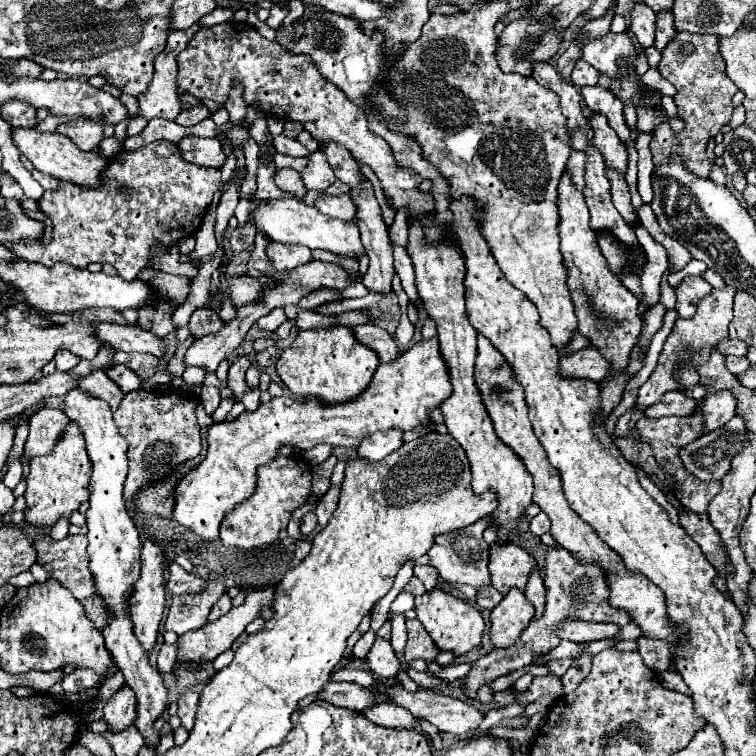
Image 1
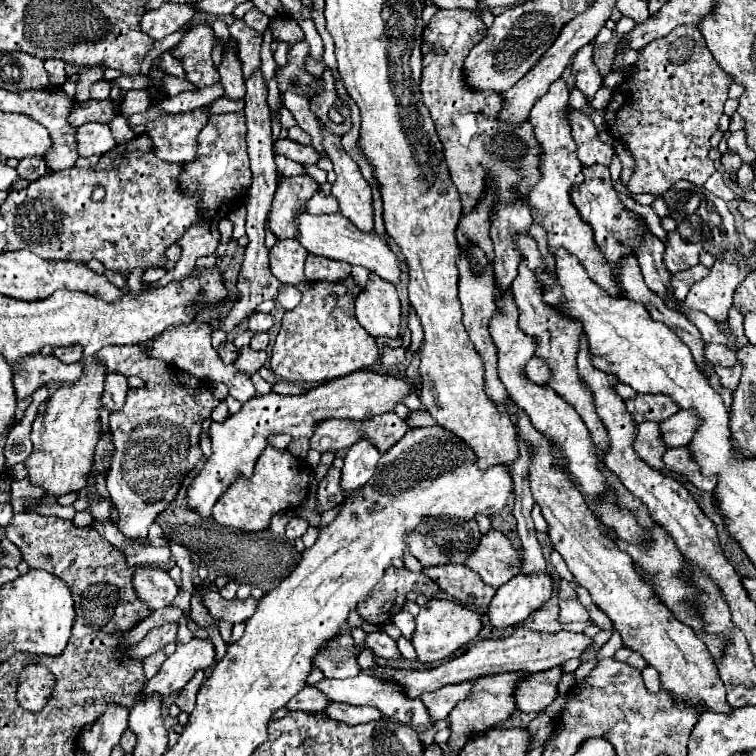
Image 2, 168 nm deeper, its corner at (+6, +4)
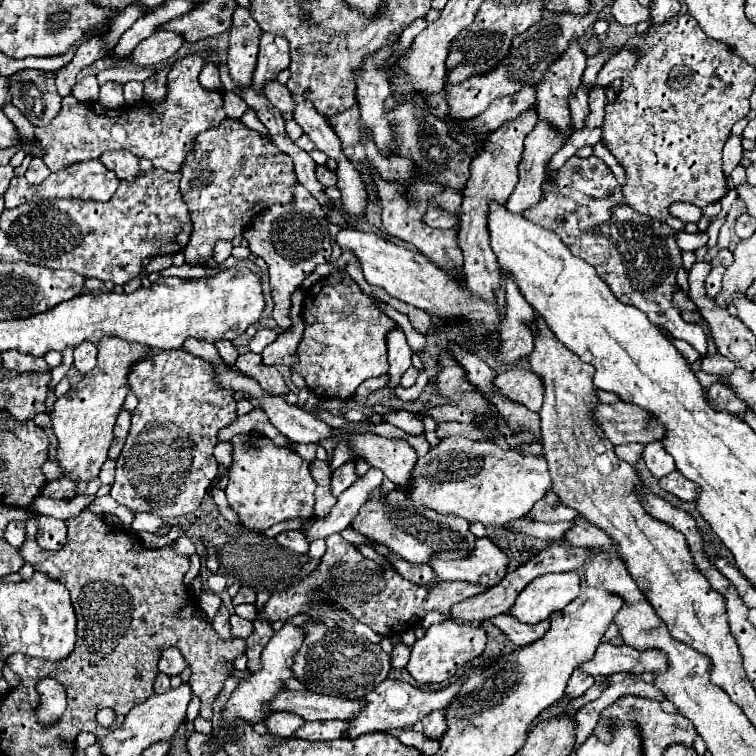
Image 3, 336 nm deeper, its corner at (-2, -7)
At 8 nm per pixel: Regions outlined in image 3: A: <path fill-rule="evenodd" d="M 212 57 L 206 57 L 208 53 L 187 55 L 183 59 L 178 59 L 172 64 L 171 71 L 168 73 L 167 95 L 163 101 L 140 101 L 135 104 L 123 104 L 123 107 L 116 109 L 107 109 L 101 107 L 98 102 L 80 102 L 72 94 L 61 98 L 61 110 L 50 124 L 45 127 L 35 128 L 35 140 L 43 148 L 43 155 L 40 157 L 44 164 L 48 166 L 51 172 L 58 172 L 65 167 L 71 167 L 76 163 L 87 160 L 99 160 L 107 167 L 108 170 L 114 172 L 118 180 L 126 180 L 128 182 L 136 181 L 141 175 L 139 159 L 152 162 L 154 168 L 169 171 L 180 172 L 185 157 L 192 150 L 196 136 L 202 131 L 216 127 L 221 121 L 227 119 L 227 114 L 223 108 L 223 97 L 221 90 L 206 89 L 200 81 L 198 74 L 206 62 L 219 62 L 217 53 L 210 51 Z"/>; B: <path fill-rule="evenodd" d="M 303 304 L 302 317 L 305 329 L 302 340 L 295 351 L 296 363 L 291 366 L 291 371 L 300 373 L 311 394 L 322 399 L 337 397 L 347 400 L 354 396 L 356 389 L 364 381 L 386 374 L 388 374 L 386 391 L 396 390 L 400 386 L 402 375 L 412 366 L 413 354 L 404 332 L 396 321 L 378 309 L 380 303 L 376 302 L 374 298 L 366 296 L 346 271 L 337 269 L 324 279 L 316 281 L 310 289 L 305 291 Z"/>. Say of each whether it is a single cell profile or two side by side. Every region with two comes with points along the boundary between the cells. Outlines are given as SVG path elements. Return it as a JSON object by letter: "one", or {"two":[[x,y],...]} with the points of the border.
{"A":{"two":[[139,158],[129,150],[107,150],[99,159]]},"B":{"two":[[398,327],[393,328],[386,336],[387,373]]}}

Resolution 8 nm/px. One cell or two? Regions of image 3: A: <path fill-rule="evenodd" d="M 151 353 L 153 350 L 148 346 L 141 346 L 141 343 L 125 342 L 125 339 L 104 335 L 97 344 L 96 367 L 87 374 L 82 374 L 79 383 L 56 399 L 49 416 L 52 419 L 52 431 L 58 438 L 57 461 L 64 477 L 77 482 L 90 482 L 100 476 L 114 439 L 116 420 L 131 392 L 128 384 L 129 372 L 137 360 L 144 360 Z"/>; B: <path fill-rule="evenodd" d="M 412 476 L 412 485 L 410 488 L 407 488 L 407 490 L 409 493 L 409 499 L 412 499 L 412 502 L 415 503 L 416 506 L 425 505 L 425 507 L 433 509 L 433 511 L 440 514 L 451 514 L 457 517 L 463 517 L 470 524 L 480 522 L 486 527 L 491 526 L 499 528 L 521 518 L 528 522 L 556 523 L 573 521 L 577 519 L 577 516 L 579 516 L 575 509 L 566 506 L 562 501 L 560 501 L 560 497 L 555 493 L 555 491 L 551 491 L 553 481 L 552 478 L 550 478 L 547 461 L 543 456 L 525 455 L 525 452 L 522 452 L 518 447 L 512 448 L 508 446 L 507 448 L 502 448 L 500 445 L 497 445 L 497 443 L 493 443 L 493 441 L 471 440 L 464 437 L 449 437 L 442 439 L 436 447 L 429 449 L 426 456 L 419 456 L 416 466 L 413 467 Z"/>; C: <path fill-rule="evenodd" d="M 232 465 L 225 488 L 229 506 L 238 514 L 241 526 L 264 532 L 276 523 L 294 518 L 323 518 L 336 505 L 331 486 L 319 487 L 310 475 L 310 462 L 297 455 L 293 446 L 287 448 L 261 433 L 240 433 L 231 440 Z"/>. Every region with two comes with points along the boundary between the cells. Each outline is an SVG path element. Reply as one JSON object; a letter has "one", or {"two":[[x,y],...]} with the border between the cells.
{"A":"one","B":{"two":[[550,489],[536,503],[523,518]]},"C":{"two":[[317,486],[313,491],[314,516]]}}

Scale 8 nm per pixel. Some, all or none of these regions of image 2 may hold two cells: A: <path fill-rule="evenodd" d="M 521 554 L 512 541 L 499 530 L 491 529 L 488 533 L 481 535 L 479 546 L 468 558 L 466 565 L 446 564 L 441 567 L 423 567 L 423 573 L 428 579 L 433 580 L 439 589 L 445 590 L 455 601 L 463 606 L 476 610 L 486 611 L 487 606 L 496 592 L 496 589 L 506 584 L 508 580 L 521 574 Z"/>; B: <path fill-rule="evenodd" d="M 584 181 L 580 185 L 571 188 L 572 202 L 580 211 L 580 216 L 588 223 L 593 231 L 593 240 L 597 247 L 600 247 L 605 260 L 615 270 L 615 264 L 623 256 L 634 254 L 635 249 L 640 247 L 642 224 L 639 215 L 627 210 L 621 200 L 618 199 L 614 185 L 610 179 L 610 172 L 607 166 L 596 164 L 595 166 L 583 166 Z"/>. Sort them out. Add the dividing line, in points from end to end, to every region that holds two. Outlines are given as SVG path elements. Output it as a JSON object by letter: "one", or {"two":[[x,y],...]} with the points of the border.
{"A":{"two":[[466,565],[486,584],[495,589]]},"B":"one"}

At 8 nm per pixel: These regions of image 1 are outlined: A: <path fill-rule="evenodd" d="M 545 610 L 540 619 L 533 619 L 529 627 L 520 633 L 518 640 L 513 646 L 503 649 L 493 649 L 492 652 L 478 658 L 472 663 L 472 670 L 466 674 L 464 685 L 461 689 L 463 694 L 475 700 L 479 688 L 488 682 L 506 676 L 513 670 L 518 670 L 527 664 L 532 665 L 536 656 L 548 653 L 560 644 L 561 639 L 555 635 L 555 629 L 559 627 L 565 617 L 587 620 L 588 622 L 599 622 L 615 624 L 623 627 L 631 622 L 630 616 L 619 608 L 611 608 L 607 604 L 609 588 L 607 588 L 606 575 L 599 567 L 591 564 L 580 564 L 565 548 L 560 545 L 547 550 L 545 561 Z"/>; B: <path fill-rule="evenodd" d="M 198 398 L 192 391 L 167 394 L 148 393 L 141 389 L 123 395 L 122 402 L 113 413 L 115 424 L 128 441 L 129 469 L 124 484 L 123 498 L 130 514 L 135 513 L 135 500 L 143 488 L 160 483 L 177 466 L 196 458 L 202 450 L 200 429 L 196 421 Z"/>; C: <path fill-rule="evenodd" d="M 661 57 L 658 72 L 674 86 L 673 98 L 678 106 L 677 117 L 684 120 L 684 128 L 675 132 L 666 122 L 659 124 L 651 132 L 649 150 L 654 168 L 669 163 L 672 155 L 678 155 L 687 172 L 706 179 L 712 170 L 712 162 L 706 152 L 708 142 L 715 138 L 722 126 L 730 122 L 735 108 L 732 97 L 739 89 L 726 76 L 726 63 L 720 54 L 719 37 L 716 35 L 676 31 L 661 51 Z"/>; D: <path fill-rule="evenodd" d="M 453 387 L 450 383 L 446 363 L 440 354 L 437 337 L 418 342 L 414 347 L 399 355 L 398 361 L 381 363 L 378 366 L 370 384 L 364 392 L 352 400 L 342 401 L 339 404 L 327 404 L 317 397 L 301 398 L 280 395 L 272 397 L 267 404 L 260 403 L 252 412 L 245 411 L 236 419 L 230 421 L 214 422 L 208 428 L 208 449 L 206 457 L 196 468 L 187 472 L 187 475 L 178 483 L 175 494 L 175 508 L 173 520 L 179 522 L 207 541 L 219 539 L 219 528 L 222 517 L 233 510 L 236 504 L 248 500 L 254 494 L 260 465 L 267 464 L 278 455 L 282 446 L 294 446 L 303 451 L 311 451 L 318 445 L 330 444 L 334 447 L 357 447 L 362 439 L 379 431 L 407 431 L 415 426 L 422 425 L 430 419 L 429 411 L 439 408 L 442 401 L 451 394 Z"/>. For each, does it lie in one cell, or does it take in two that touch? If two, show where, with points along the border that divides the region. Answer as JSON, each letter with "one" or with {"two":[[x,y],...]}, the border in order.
{"A":"one","B":"one","C":"one","D":"one"}

